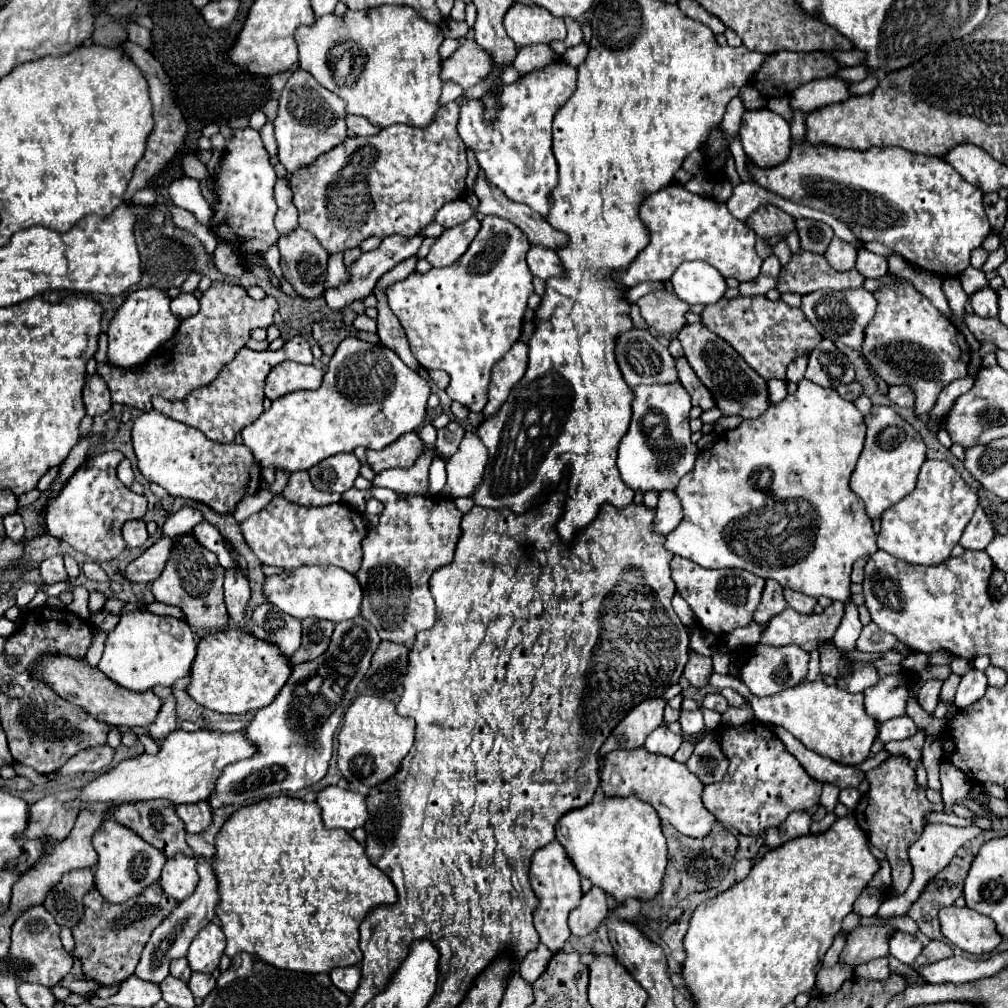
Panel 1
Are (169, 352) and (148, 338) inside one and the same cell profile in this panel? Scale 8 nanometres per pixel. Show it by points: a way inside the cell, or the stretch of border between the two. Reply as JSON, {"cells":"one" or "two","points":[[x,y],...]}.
{"cells":"two","points":[[107,362],[122,369],[132,369],[132,367],[145,363],[164,343],[167,343],[176,334],[181,320]]}

